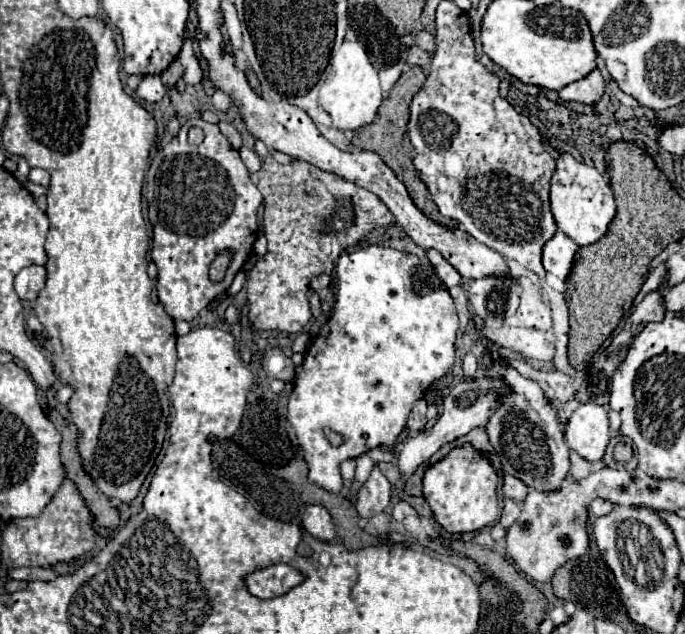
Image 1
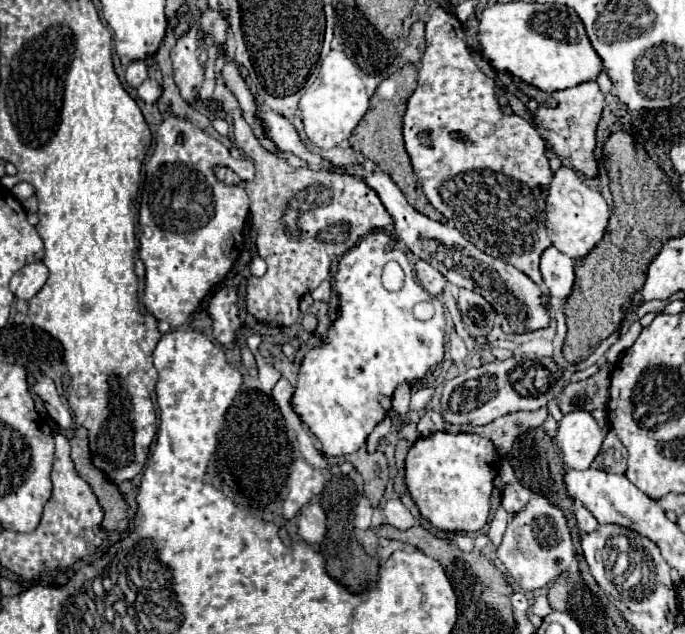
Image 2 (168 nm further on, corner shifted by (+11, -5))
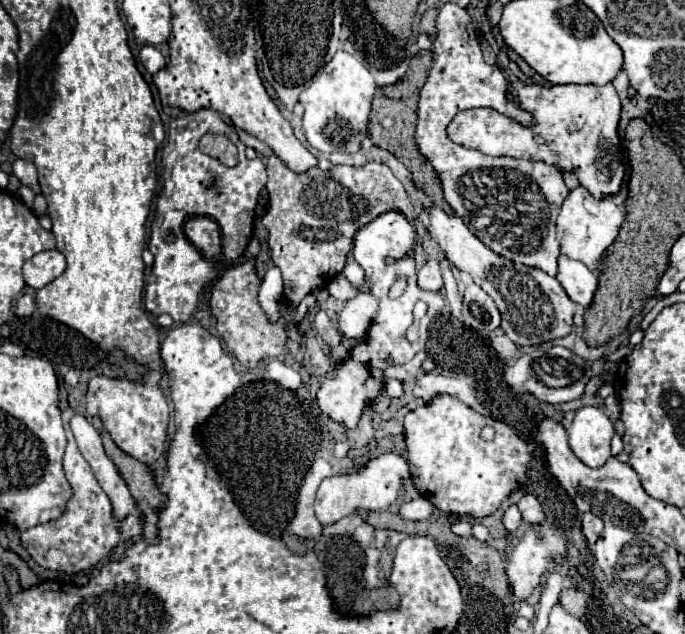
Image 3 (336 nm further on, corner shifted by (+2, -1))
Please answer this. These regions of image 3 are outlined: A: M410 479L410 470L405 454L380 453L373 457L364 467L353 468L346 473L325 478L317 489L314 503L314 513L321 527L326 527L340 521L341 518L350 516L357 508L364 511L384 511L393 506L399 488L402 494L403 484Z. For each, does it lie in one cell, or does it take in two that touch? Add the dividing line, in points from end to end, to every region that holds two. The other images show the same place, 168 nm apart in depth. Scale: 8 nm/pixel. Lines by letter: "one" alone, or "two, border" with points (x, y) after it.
A: one

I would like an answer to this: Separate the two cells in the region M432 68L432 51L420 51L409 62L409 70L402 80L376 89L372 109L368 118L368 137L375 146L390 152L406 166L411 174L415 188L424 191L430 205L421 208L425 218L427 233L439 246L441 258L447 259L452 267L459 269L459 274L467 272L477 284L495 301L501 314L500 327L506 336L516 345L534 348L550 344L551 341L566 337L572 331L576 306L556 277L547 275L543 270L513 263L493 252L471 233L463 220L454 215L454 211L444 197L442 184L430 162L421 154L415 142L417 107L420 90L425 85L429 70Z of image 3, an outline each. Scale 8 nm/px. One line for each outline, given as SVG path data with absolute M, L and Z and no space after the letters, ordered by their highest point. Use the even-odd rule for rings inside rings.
M420 51L409 62L409 70L402 80L395 81L394 84L376 89L372 109L368 118L368 137L371 138L375 146L381 150L390 152L406 166L411 174L415 188L424 191L429 198L430 204L442 208L448 215L454 215L454 211L444 197L442 184L437 177L437 172L430 162L421 154L415 142L416 124L418 120L417 107L419 103L420 90L425 85L429 70L432 68L432 51Z
M432 204L424 206L420 210L422 216L425 212L425 216L429 218L429 221L425 218L427 233L431 236L431 240L439 246L441 258L447 259L452 267L459 269L459 274L467 272L471 274L473 278L470 278L470 282L477 284L482 288L491 298L495 301L499 313L501 314L500 327L503 328L506 336L512 340L516 345L532 346L534 348L545 346L550 344L551 341L566 337L572 331L573 317L576 306L567 292L565 292L563 286L559 284L556 277L547 275L543 270L538 268L532 268L532 266L525 266L525 264L513 263L507 258L503 258L493 252L491 248L483 244L477 236L471 233L471 230L467 228L463 220L456 215L448 215L442 208L434 206Z

